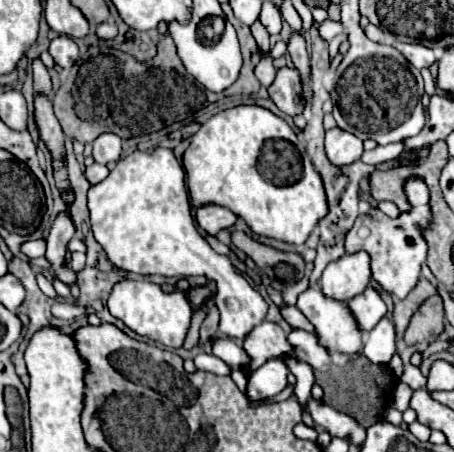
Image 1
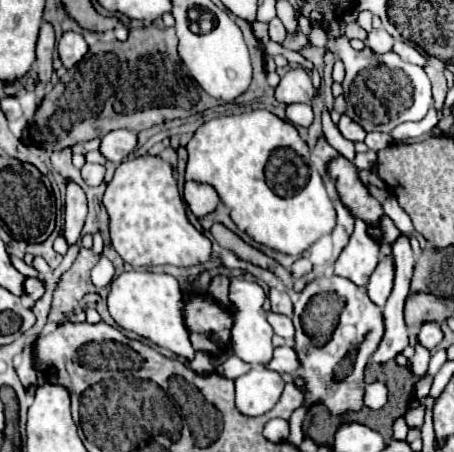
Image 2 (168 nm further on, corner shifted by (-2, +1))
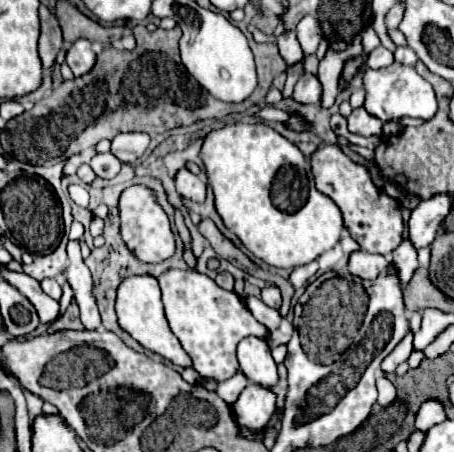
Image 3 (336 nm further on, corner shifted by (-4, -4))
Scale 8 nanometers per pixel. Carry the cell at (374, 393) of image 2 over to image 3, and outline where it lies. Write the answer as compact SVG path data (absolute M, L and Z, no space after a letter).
M380 374L380 376L376 378L376 386L378 386L378 404L382 404L382 406L392 404L394 398L396 398L396 388L394 388L394 384L392 384L384 374Z

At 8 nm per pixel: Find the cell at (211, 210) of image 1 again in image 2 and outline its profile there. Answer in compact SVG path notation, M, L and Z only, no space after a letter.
M186 181L184 185L184 199L190 207L190 211L202 219L208 213L214 213L220 205L220 197L214 191L214 187L204 185L204 183L194 183L194 181Z

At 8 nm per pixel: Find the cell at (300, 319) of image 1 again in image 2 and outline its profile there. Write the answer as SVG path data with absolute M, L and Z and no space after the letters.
M270 289L268 293L268 299L270 299L270 305L272 305L272 311L274 313L282 313L282 315L292 315L294 307L292 307L292 301L288 297L286 291L280 291L280 289Z

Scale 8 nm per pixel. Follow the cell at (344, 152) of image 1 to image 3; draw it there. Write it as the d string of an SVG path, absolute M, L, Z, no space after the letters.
M364 106L352 110L348 116L348 130L360 136L380 136L382 134L382 120L376 120Z

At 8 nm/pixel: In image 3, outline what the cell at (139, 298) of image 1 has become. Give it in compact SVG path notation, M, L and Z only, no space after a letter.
M130 276L130 278L122 280L122 284L118 288L118 298L116 298L116 314L118 314L120 326L136 342L140 342L146 350L160 354L166 360L170 360L172 364L178 364L182 368L192 366L192 358L184 352L180 340L172 334L172 330L168 326L168 320L164 316L162 298L160 298L160 286L158 286L156 278L152 278L152 276Z

